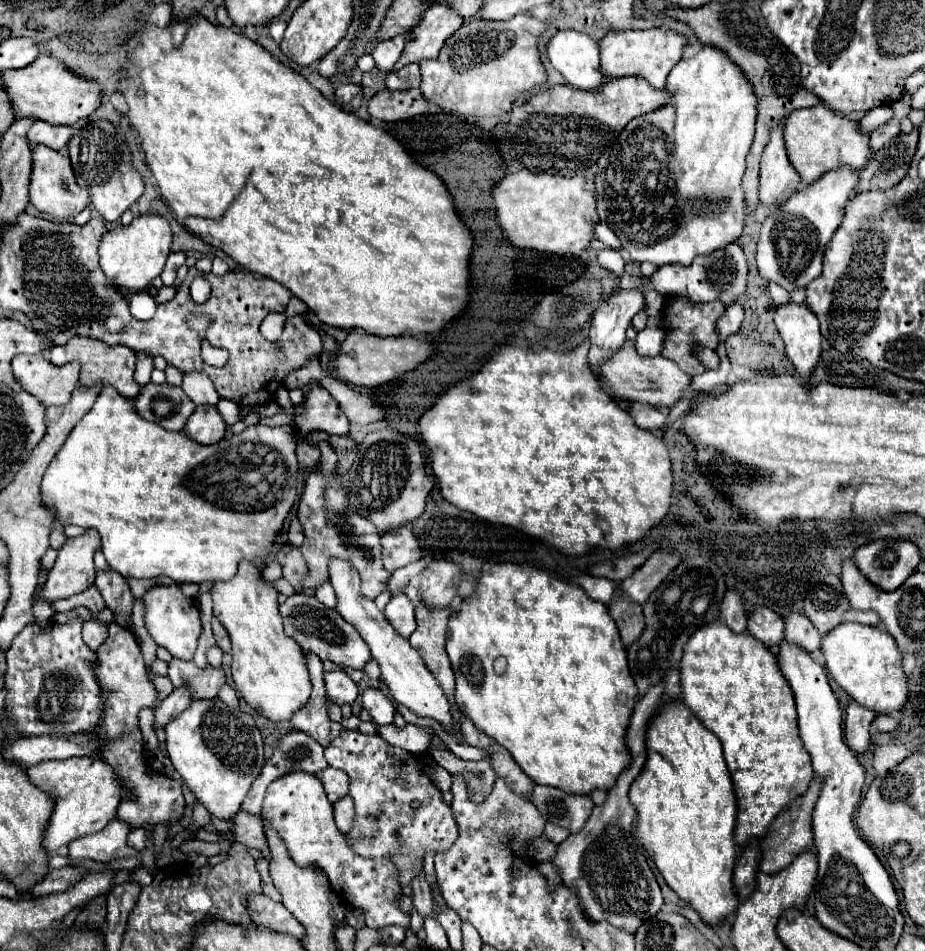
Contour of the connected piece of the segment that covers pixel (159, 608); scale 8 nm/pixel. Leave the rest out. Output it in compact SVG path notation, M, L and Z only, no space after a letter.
M154 584L144 596L144 624L150 636L158 646L164 646L174 658L182 660L192 660L196 646L198 646L198 636L202 632L202 622L200 622L200 610L192 598L186 598L180 592L178 584Z

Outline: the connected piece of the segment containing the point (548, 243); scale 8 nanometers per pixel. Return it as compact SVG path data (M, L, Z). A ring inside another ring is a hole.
M530 170L506 174L494 186L494 210L500 226L504 228L504 236L514 246L548 254L578 256L596 238L594 224L600 222L596 214L596 196L590 192L584 176L568 178Z

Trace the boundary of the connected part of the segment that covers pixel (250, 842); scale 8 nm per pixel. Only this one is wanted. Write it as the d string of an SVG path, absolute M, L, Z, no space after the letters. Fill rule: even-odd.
M240 810L234 818L236 830L234 830L234 840L254 848L254 850L266 850L268 848L268 840L264 834L264 824L260 816L252 816L250 812Z

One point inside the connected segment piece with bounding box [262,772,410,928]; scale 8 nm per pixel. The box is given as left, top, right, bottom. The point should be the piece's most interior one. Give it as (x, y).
(296, 806)

